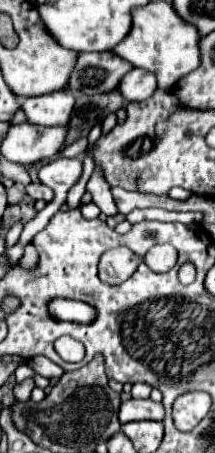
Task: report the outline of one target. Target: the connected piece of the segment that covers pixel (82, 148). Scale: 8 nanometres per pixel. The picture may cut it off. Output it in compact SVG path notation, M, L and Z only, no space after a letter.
M80 138L72 144L66 145L65 148L63 148L63 150L61 151L61 154L59 154L59 156L56 156L55 158L52 158L51 160L59 157L75 158L82 156L87 149L87 144L87 138Z

